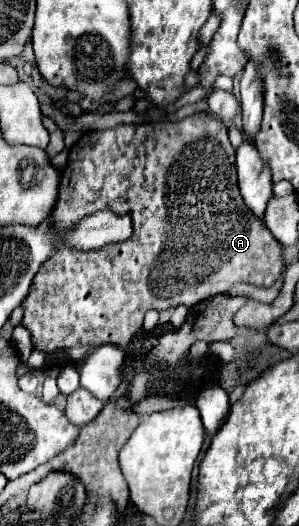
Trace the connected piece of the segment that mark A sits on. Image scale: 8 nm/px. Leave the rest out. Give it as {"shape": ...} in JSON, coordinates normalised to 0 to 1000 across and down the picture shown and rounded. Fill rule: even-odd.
{"shape":[[[692,213],[625,221],[599,232],[398,236],[365,247],[284,251],[231,285],[231,308],[204,327],[197,376],[171,399],[171,422],[204,437],[244,433],[264,418],[331,399],[371,399],[391,411],[438,407],[438,452],[298,479],[191,460],[184,483],[137,506],[97,563],[70,578],[84,589],[70,616],[104,631],[117,662],[217,669],[251,692],[271,688],[304,662],[344,654],[425,658],[452,631],[472,627],[478,601],[498,586],[538,593],[599,578],[652,582],[793,536],[906,544],[946,513],[933,460],[806,380],[786,285],[766,274],[759,240]]]}

